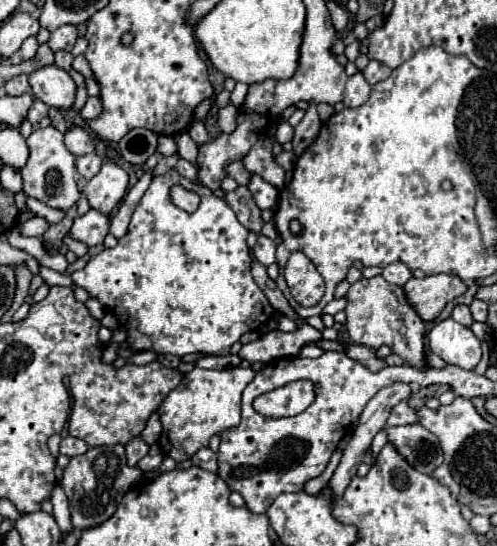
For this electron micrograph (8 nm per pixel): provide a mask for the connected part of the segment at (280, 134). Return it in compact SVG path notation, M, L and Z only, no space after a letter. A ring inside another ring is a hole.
M281 121L279 127L277 127L277 135L275 135L275 139L283 145L283 143L287 143L287 141L293 139L293 133L295 133L295 129L293 129L287 121Z

